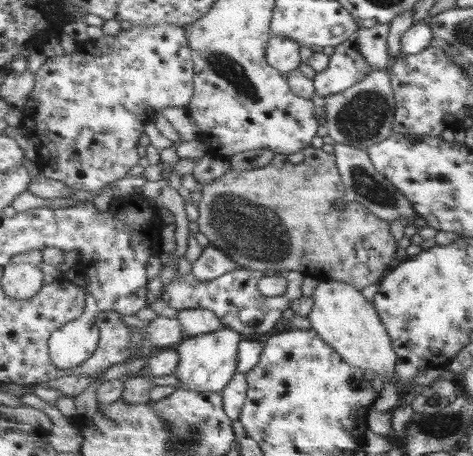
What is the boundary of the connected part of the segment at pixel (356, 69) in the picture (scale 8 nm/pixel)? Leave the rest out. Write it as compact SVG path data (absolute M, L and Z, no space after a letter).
M347 40L339 44L330 56L327 70L316 73L313 79L317 95L324 98L352 88L372 72L367 65L356 41Z

